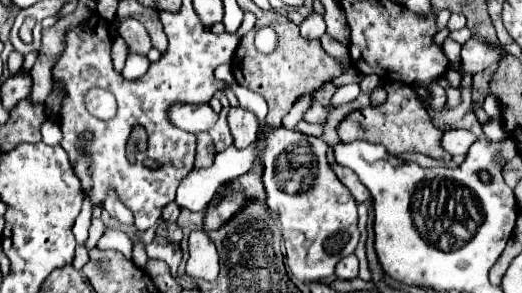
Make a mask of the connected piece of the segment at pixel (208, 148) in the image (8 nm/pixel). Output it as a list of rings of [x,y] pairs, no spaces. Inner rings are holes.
[[[209,133],[197,135],[197,153],[195,153],[195,167],[209,167],[213,163],[215,149]]]

